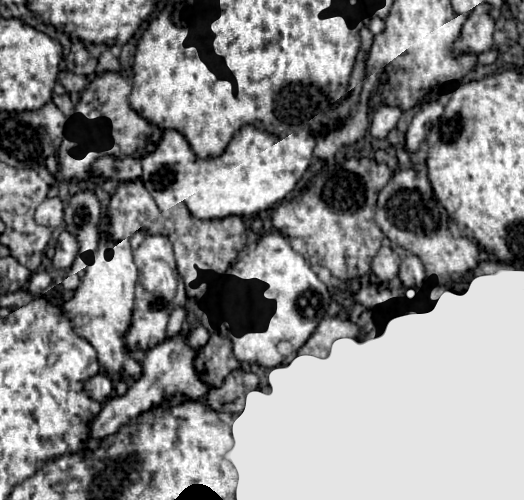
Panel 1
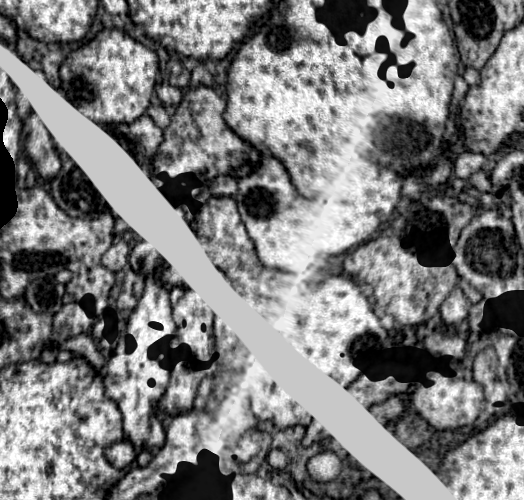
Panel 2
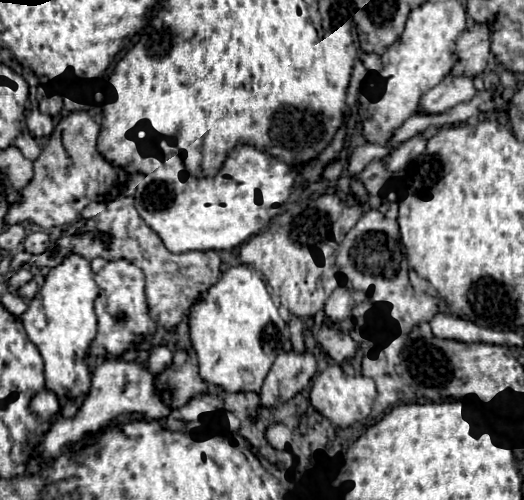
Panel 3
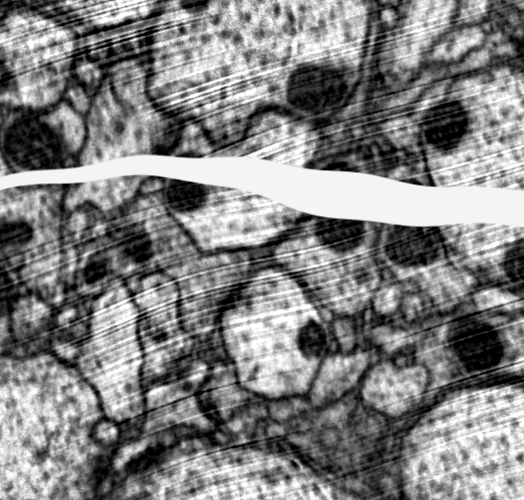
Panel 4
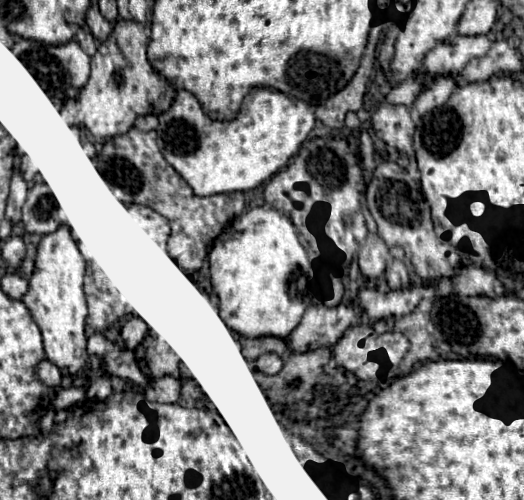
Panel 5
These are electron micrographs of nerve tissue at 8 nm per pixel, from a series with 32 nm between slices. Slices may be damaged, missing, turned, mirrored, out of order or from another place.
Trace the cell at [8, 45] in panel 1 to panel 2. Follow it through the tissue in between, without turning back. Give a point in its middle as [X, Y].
[112, 79]

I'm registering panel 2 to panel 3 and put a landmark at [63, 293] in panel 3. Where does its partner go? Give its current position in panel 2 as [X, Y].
[144, 340]

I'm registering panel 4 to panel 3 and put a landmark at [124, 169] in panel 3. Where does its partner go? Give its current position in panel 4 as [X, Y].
[175, 117]

